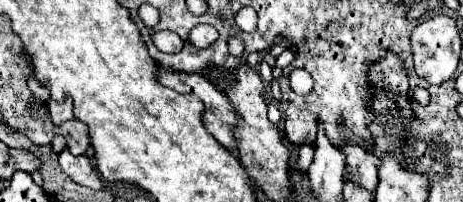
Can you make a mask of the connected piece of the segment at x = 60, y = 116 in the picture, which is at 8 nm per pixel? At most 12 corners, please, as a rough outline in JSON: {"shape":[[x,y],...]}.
{"shape":[[49,99],[49,111],[55,125],[73,117],[73,103]]}

